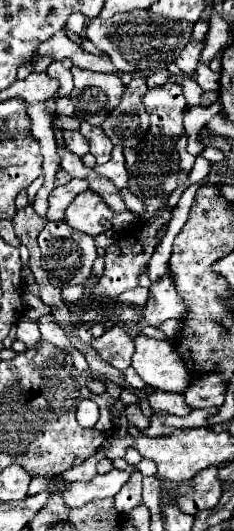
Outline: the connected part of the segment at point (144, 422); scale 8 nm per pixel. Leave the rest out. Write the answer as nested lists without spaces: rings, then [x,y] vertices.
[[[131,404],[131,406],[127,406],[127,410],[125,410],[125,414],[127,414],[127,420],[129,422],[133,422],[141,432],[149,426],[149,420],[145,418],[145,414],[143,414],[143,410],[137,406],[137,404]]]

